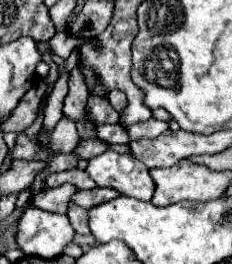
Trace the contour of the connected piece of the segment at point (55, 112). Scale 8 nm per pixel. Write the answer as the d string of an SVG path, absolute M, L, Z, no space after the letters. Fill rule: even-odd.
M54 55L52 61L60 67L60 77L54 83L54 89L52 89L50 97L48 97L48 105L44 109L44 127L54 127L56 121L60 121L60 117L62 117L62 101L64 101L64 97L68 93L68 71L64 69L66 59Z

